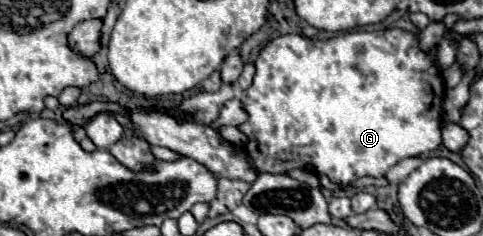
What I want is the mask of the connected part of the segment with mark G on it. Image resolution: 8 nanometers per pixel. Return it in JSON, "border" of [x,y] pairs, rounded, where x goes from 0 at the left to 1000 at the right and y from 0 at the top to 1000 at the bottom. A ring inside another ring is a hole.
{"border":[[[783,127],[783,136],[720,136],[683,169],[642,169],[617,144],[592,144],[571,169],[563,169],[542,229],[530,254],[530,322],[526,347],[513,381],[505,381],[501,441],[505,466],[513,475],[513,517],[493,534],[509,576],[509,644],[526,678],[526,703],[534,729],[563,729],[563,737],[592,737],[605,712],[642,712],[654,737],[679,746],[687,771],[733,771],[749,746],[770,746],[770,754],[791,754],[803,712],[812,712],[820,686],[853,661],[882,661],[886,644],[903,636],[915,606],[913,585],[913,483],[915,483],[915,407],[919,407],[919,356],[903,280],[903,237],[899,229],[878,229],[865,195],[865,161],[841,127]],[[749,186],[754,212],[749,229],[737,220],[737,195]]]}

